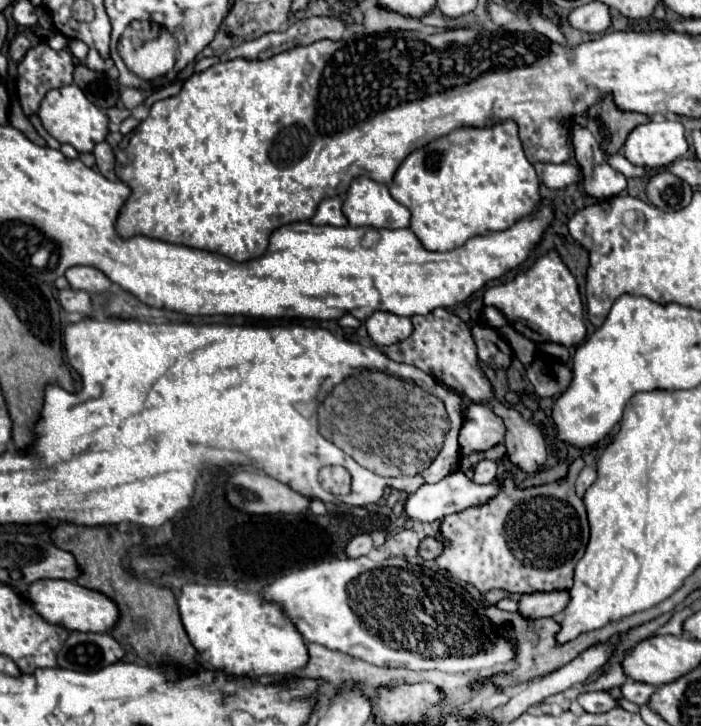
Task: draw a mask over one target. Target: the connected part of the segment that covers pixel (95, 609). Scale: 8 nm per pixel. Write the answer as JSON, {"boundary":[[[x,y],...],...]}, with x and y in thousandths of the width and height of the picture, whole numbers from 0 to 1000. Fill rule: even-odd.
{"boundary":[[[53,799],[41,807],[39,824],[47,835],[47,840],[67,854],[70,860],[90,862],[96,868],[113,868],[113,871],[155,871],[164,862],[164,854],[170,851],[170,840],[153,821],[144,815],[130,815],[110,802],[98,799]]]}

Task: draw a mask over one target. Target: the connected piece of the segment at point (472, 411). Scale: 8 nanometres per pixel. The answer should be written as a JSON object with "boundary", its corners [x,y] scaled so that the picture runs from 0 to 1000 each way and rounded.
{"boundary":[[[666,556],[660,562],[663,581],[655,595],[655,623],[666,628],[675,620],[698,620],[718,609],[718,579],[712,579],[700,562],[689,556]]]}

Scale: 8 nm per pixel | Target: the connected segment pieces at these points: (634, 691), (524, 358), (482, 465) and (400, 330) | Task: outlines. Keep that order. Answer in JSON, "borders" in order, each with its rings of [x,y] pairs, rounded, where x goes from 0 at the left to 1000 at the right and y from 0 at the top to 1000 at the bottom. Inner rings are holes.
{"borders":[[[[894,937],[894,942],[889,942],[889,948],[886,948],[889,961],[894,961],[894,964],[912,970],[912,972],[923,970],[934,950],[937,950],[934,945],[920,942],[920,939],[906,939],[906,937]]],[[[726,446],[718,449],[712,455],[712,460],[726,471],[726,477],[732,479],[732,488],[743,496],[743,501],[755,504],[760,496],[760,488],[763,488],[763,474],[757,468],[752,468],[749,463],[740,463],[740,457],[735,457]]],[[[686,634],[680,642],[678,642],[678,656],[675,661],[680,667],[698,667],[703,664],[709,656],[709,639],[703,634]]],[[[532,430],[521,441],[521,452],[538,477],[558,477],[583,466],[589,457],[586,438],[575,438],[558,430]]]]}

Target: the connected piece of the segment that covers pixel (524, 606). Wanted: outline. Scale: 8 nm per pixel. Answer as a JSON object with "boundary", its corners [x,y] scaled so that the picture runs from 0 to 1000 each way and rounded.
{"boundary":[[[760,815],[760,818],[746,818],[740,826],[738,843],[752,851],[752,854],[766,854],[766,851],[780,851],[803,843],[809,835],[809,815]]]}

